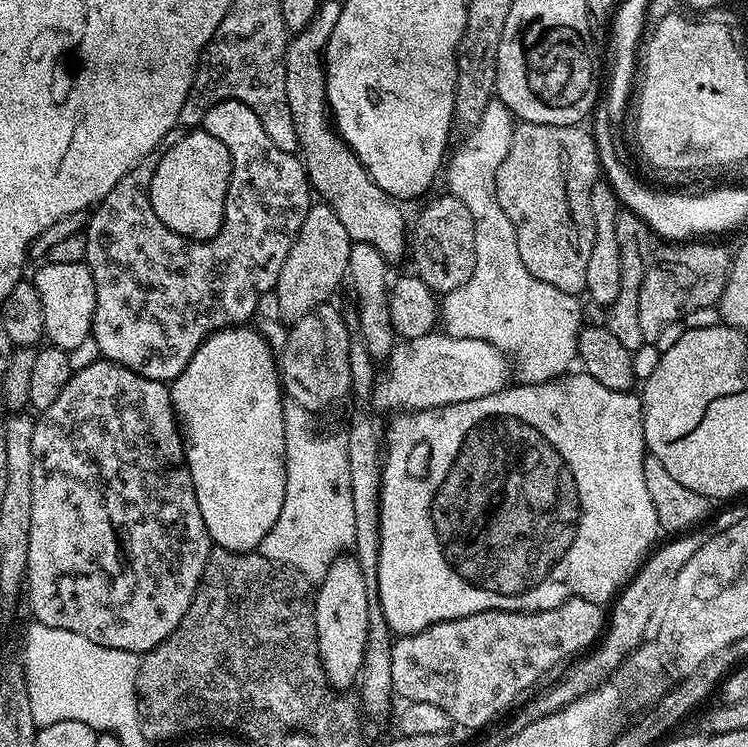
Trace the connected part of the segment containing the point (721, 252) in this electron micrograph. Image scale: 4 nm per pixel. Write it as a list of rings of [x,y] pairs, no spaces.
[[[672,242],[664,246],[668,248],[655,249],[638,294],[638,323],[642,326],[644,341],[658,339],[671,324],[678,323],[683,316],[688,316],[699,308],[719,305],[720,295],[728,281],[728,272],[732,268],[732,256],[722,245],[708,243],[712,242]]]

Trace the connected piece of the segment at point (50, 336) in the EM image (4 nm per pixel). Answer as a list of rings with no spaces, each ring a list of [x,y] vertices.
[[[44,262],[37,268],[40,269],[37,270],[36,276],[34,275],[34,283],[38,290],[38,298],[42,298],[42,318],[46,318],[44,335],[47,343],[53,348],[61,348],[70,353],[92,335],[96,309],[94,278],[84,262]]]

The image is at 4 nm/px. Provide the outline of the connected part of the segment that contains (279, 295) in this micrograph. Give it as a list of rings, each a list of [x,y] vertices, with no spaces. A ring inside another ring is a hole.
[[[323,202],[313,203],[302,222],[302,230],[298,230],[294,238],[294,246],[290,246],[290,254],[286,254],[286,262],[282,262],[282,271],[278,273],[274,289],[276,308],[285,325],[297,324],[310,314],[310,310],[331,301],[328,299],[335,294],[336,287],[345,283],[353,243],[350,234],[346,234],[346,226],[342,226],[331,206]]]

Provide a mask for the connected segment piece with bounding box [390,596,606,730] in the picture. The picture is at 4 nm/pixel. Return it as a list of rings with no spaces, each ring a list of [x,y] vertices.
[[[577,596],[545,612],[479,612],[438,622],[393,643],[392,691],[401,701],[430,702],[446,710],[453,725],[484,730],[567,656],[587,653],[605,628],[605,609]]]

